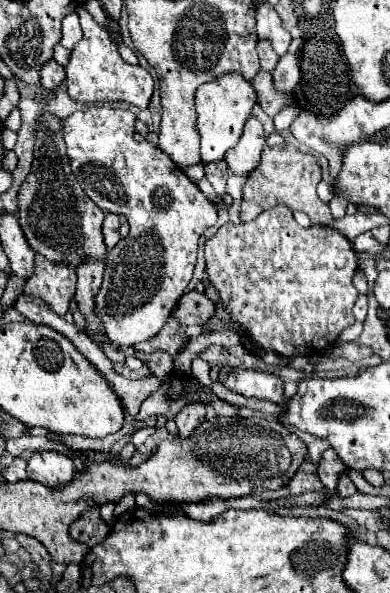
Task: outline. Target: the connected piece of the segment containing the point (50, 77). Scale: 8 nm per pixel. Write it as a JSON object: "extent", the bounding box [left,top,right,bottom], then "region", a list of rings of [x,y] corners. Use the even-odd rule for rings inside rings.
{"extent":[42,59,64,93],"region":[[[54,59],[48,61],[48,65],[44,65],[42,69],[42,87],[50,89],[50,93],[56,93],[58,87],[62,87],[64,83],[64,67],[60,67]]]}

